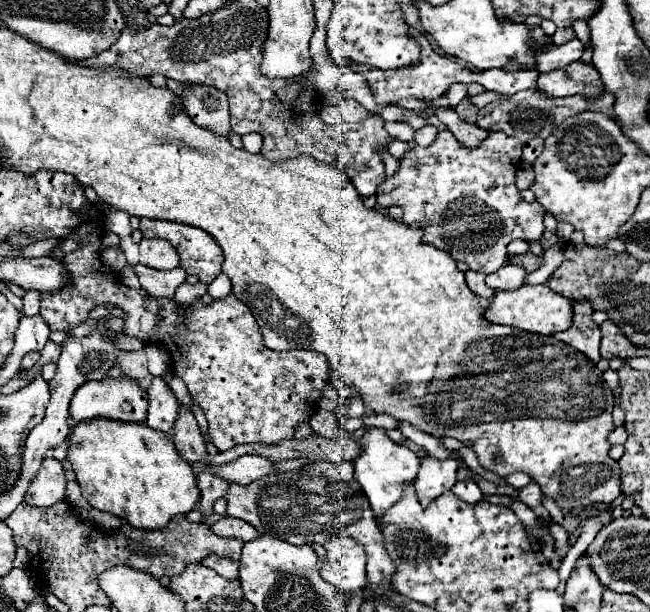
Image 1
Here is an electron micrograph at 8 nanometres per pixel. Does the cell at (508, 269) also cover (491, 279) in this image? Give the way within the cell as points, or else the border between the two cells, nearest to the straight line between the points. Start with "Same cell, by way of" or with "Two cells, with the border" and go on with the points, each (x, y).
Same cell, by way of (500, 283)

